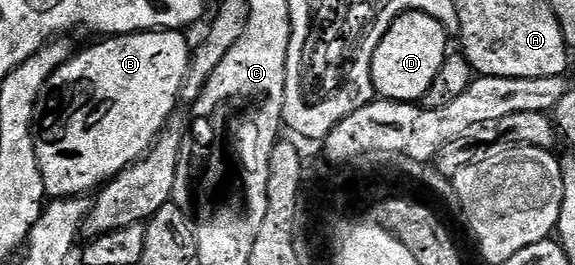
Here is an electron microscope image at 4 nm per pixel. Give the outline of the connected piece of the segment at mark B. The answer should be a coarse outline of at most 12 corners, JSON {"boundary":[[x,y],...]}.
{"boundary":[[176,29],[110,35],[44,83],[51,198],[146,156],[190,74]]}

